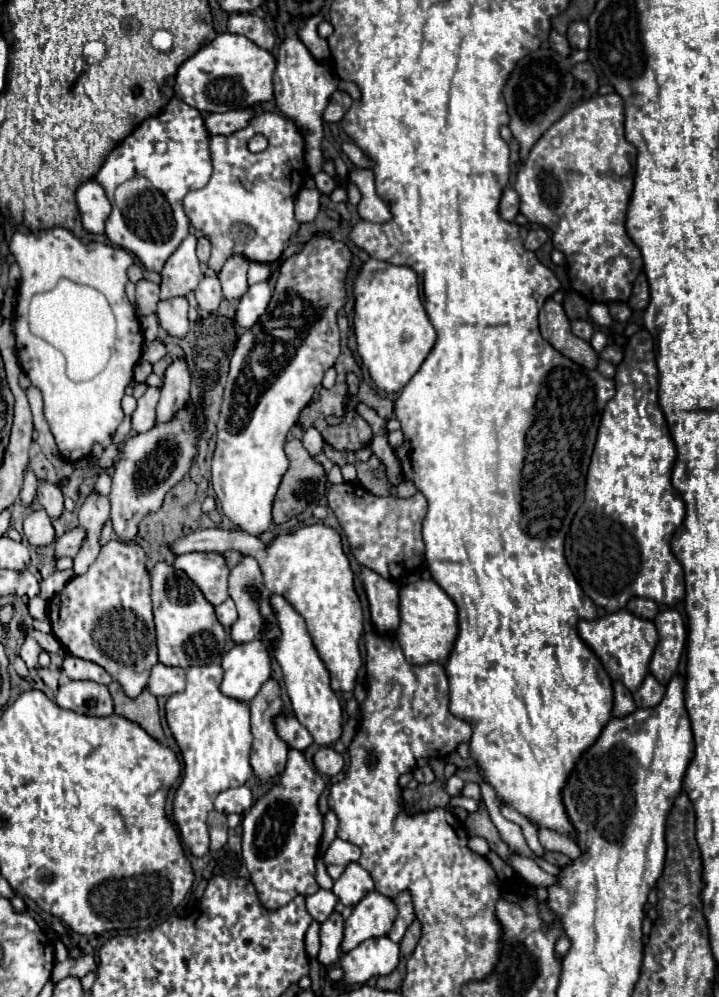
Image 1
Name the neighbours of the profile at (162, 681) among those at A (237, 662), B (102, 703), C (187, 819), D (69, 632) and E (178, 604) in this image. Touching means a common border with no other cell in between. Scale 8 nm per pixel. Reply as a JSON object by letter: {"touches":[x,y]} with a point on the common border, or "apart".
{"A":"apart","B":"apart","C":{"touches":[185,685]},"D":{"touches":[149,674]},"E":{"touches":[171,665]}}

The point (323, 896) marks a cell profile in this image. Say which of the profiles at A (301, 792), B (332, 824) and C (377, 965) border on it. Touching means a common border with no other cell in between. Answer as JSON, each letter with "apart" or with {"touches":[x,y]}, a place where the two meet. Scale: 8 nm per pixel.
{"A":{"touches":[313,893]},"B":"apart","C":"apart"}

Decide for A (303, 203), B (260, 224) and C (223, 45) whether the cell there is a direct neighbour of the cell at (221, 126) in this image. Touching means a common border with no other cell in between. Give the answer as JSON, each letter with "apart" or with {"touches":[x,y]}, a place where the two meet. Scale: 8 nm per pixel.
{"A":"apart","B":{"touches":[237,129]},"C":{"touches":[233,109]}}

